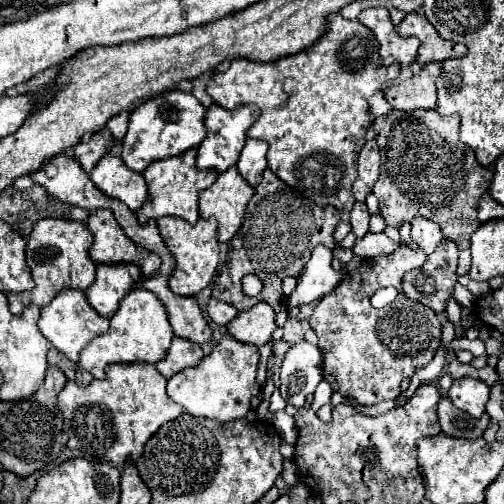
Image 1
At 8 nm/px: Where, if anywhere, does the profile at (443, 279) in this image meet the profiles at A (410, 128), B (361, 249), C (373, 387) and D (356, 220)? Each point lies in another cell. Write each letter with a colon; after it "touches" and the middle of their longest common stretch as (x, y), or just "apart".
A: touches (458, 253)
B: apart
C: touches (414, 299)
D: apart

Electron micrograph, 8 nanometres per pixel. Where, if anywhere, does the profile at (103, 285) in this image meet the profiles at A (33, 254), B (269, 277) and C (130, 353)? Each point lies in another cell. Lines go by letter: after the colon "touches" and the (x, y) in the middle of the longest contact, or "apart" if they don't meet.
A: touches (94, 278)
B: apart
C: touches (121, 299)

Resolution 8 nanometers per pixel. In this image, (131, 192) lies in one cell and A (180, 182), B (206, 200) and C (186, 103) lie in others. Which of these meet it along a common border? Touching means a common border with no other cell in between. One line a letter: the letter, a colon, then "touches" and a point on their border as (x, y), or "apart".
A: touches (147, 191)
B: apart
C: touches (129, 167)

